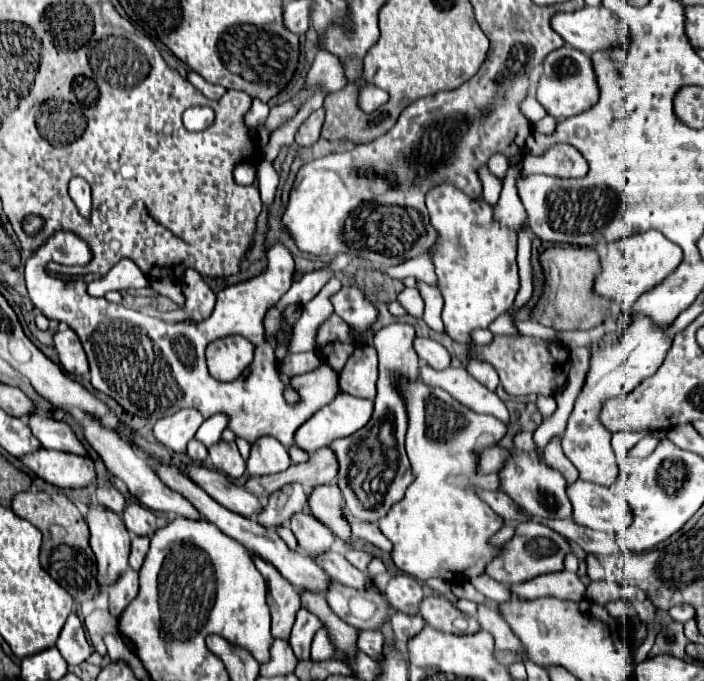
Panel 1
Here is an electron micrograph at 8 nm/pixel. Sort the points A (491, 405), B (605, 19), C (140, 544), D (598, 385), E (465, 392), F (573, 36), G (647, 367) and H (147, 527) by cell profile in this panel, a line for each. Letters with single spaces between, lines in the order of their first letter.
A E
B F
C
D G
H

